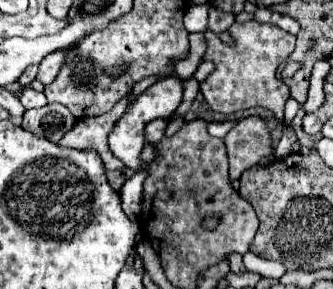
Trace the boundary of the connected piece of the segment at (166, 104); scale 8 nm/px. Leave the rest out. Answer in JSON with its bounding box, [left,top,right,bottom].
[109,77,183,171]

